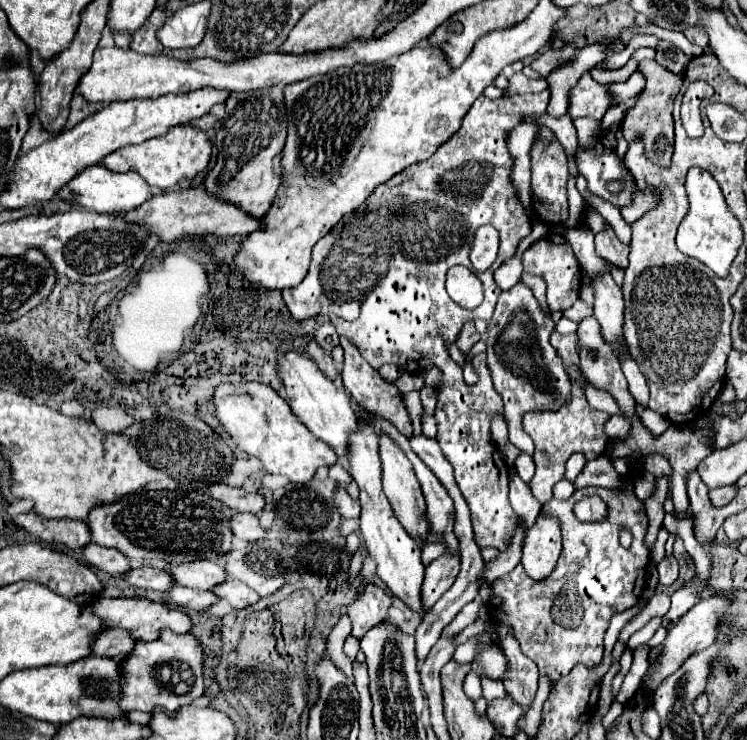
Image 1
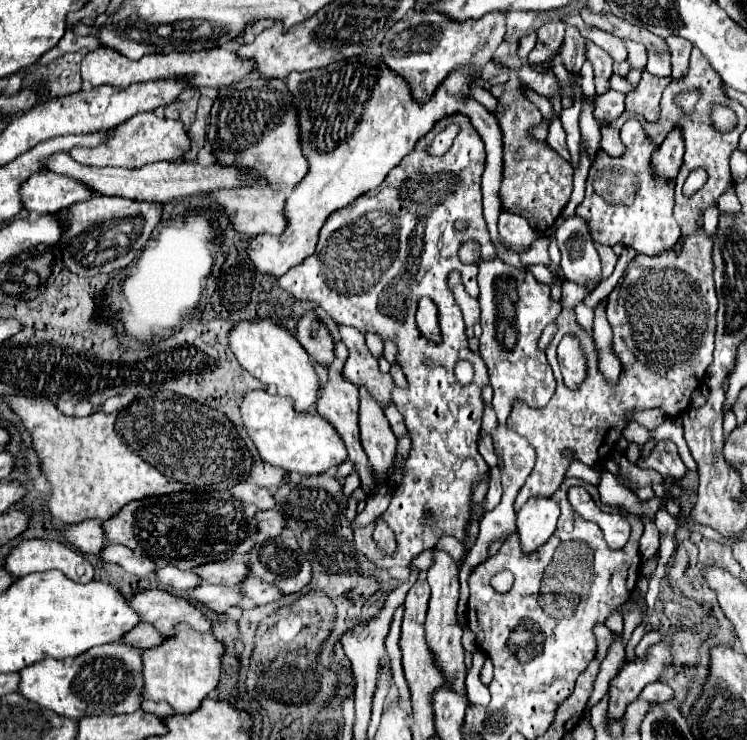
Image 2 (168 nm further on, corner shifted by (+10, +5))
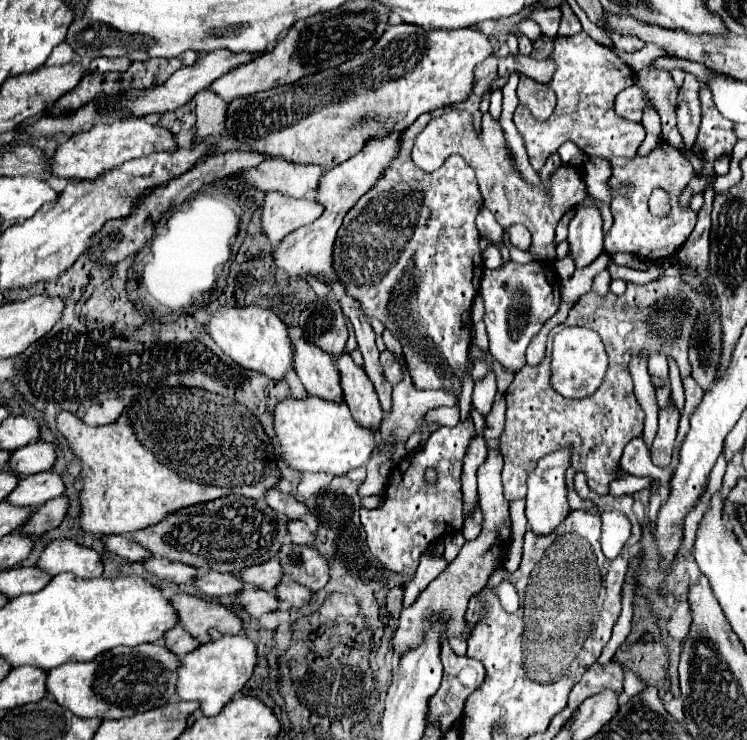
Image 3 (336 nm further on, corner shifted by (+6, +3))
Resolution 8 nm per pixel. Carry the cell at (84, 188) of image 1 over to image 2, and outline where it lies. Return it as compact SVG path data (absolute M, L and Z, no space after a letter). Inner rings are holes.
M48 172L32 174L20 186L20 198L24 210L36 214L54 214L70 208L76 202L84 202L92 196L96 194L88 190L84 184Z

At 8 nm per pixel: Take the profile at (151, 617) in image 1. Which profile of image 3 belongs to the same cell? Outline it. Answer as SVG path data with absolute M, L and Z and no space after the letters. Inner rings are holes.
M176 594L170 598L172 608L178 614L178 624L198 642L210 640L208 630L216 628L220 634L238 634L242 622L230 610L216 602L206 602L190 594Z

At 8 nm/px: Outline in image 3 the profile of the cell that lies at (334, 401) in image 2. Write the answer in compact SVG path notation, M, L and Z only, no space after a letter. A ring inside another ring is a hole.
M298 340L294 348L294 370L300 382L306 386L308 394L338 404L344 402L340 372L336 368L334 358L306 340Z

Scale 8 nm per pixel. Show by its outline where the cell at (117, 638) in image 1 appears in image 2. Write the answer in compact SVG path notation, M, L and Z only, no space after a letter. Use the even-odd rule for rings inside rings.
M140 622L134 630L130 630L120 642L122 644L128 644L128 646L134 646L138 650L150 650L158 644L162 644L166 640L166 636L162 632L158 632L154 626L146 624L146 622Z

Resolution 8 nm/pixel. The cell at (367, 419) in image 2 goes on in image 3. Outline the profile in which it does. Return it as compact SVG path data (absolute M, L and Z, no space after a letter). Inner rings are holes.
M348 354L336 358L336 364L342 376L342 390L346 392L346 404L354 420L364 428L372 428L372 432L378 432L384 414L378 404L374 386L370 384L370 378L366 376L364 368L356 366Z

